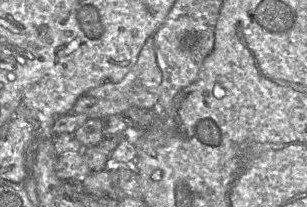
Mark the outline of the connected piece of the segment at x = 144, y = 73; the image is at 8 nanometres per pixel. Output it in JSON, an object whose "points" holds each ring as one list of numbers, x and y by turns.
{"points":[[151,36,142,47,135,66,120,82,104,83,88,90,85,95,153,109,158,102,161,82,162,73,154,50,154,36]]}

